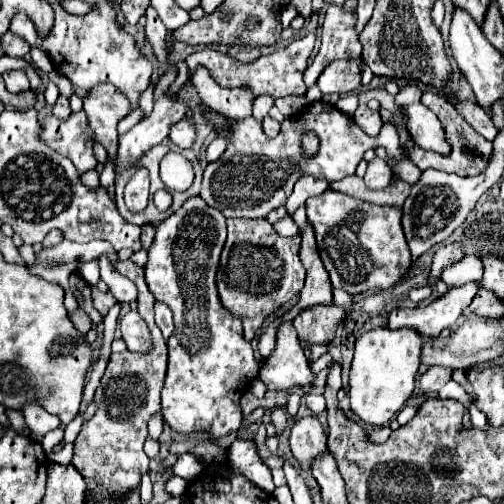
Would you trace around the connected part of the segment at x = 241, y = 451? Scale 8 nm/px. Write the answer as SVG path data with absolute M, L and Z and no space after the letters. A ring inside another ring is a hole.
M238 437L228 449L228 465L230 469L240 471L246 479L250 479L254 485L258 485L266 493L274 491L270 469L264 463L264 459L258 455L258 447L254 441Z

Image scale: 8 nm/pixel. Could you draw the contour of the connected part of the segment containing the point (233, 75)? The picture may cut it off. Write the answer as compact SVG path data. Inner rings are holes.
M310 31L306 37L292 41L288 47L278 49L266 57L260 57L254 63L240 63L216 49L203 49L197 51L186 58L188 67L193 70L202 64L208 69L210 77L220 85L220 87L250 87L254 95L272 95L272 97L286 97L286 95L306 95L306 85L302 81L302 73L308 65L308 57L314 49L314 39L316 31Z

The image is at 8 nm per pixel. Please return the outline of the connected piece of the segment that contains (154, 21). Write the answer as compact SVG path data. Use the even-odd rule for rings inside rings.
M150 5L146 9L146 37L154 47L154 53L158 57L160 63L166 63L166 45L164 45L164 37L166 37L166 29L164 23L160 23L160 17L156 13L156 9Z

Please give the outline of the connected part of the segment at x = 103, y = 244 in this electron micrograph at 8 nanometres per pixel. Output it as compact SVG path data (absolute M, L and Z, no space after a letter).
M62 241L50 249L42 249L36 259L38 261L56 261L60 265L72 263L72 261L92 261L98 259L100 253L106 253L112 259L112 265L116 265L118 257L114 247L108 241L90 241L90 243L72 243L72 241Z

